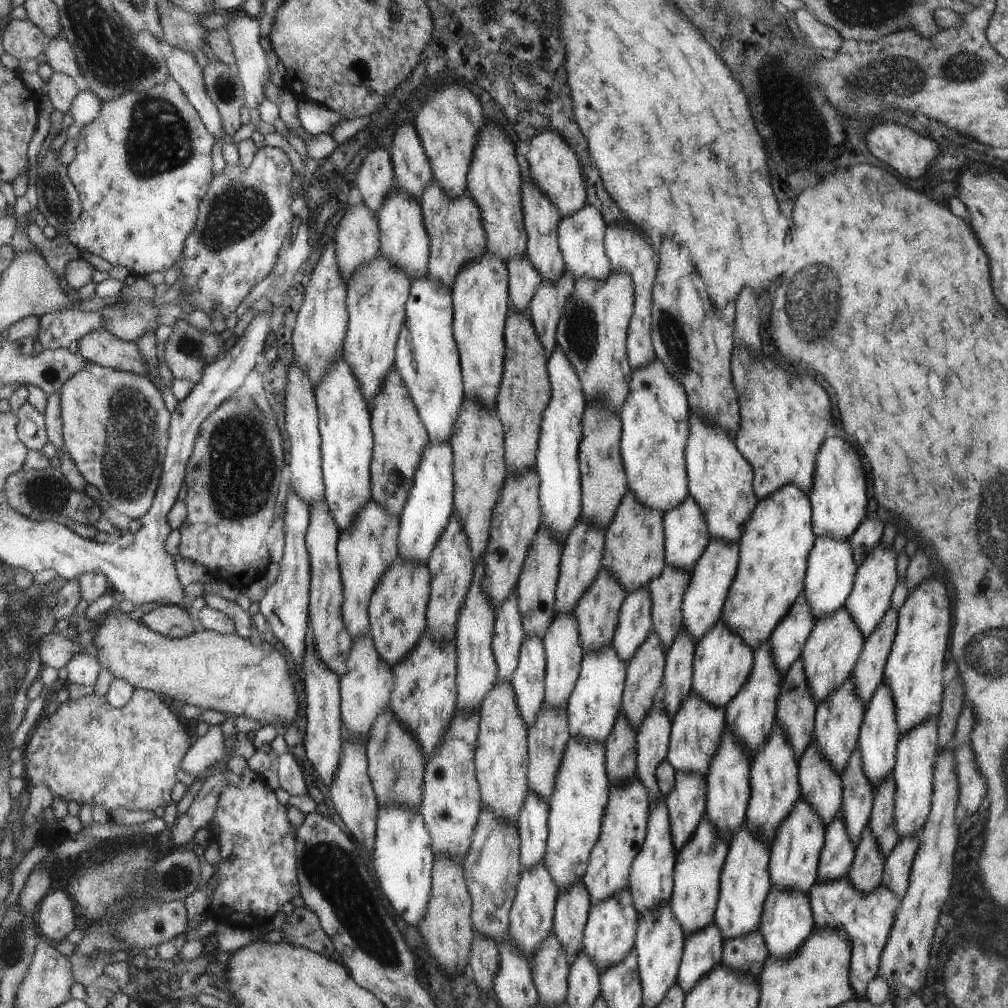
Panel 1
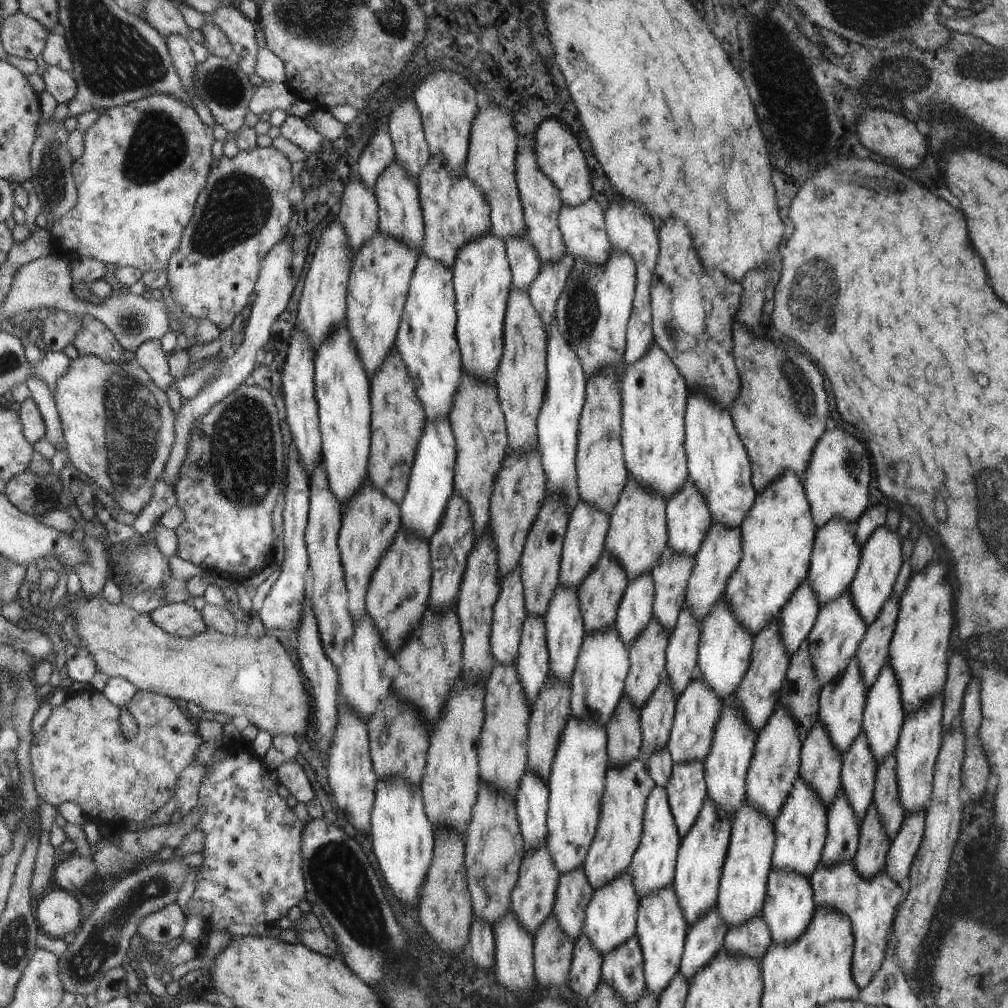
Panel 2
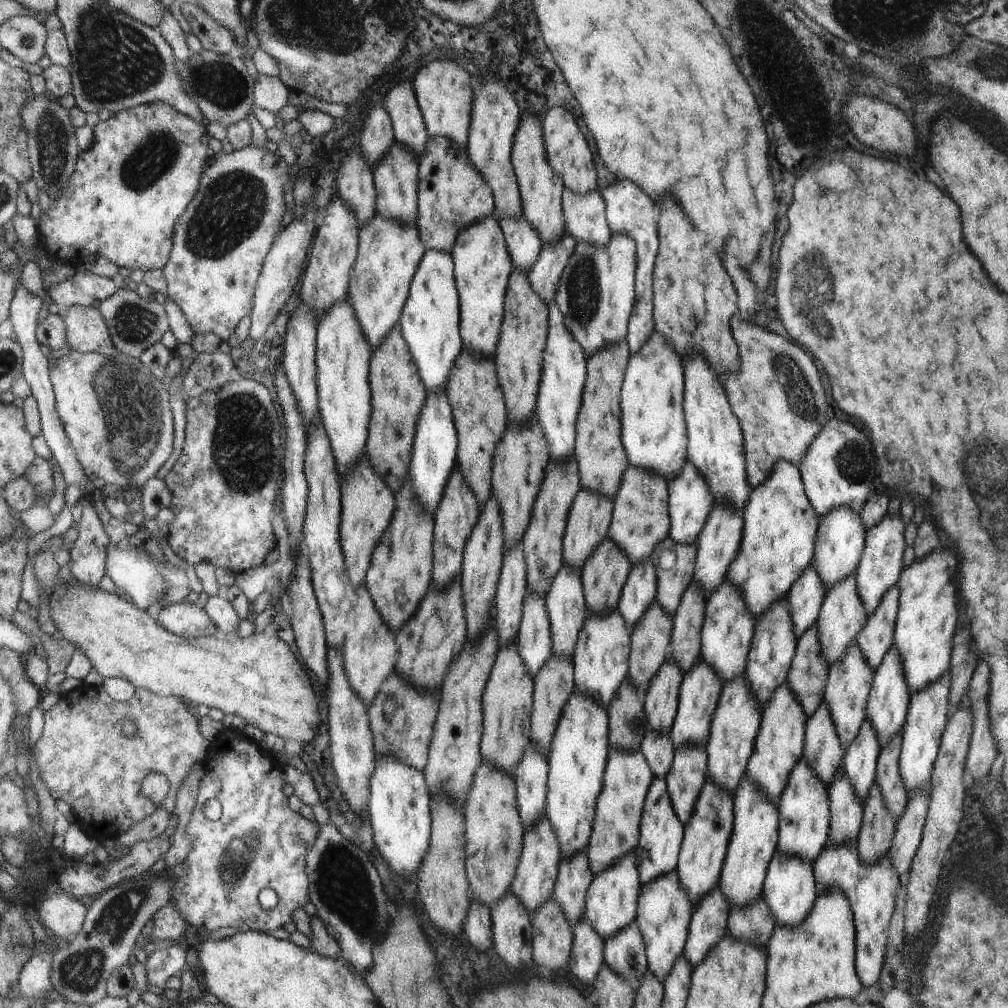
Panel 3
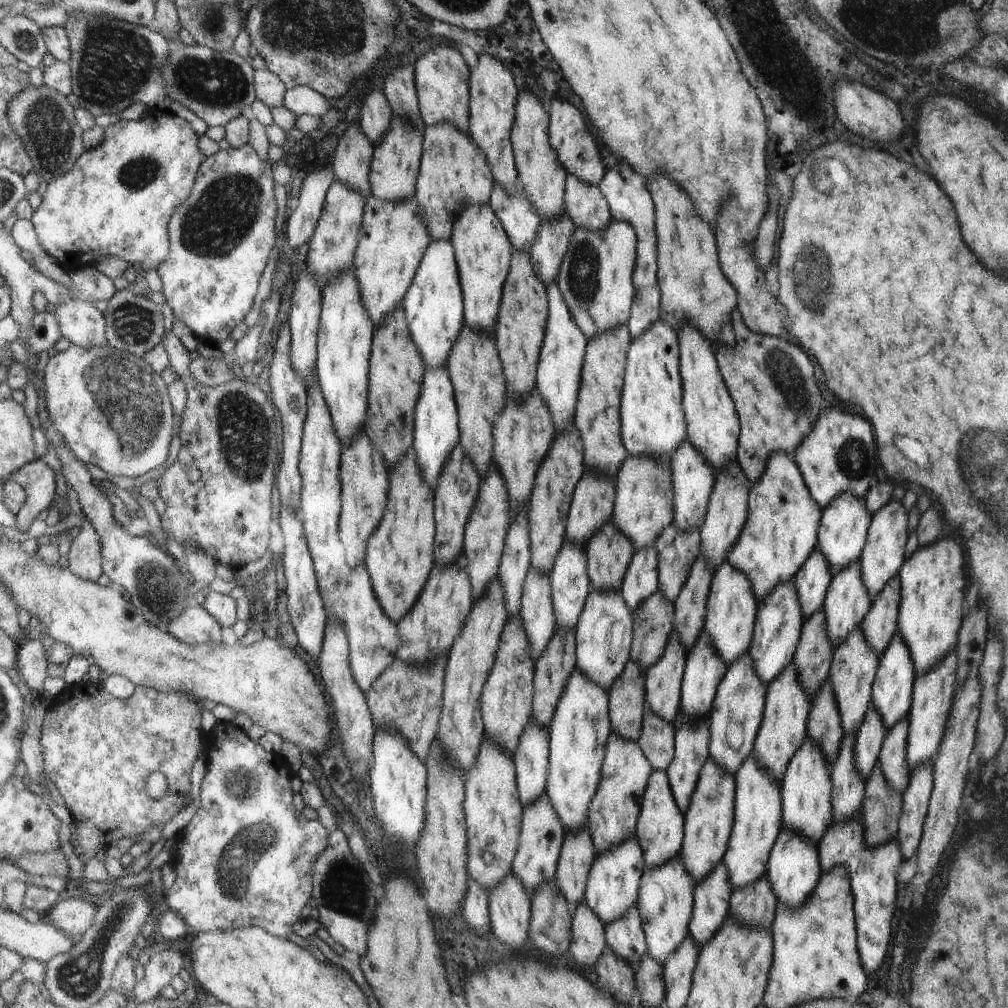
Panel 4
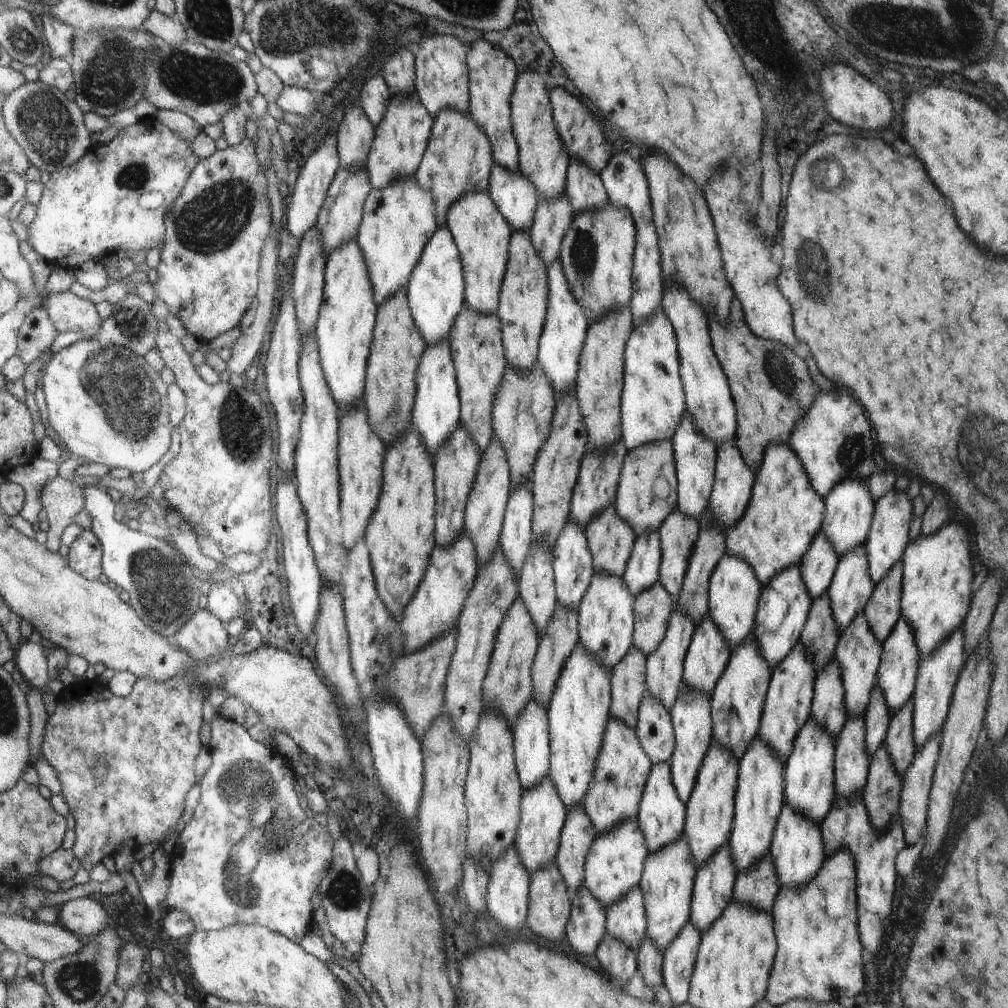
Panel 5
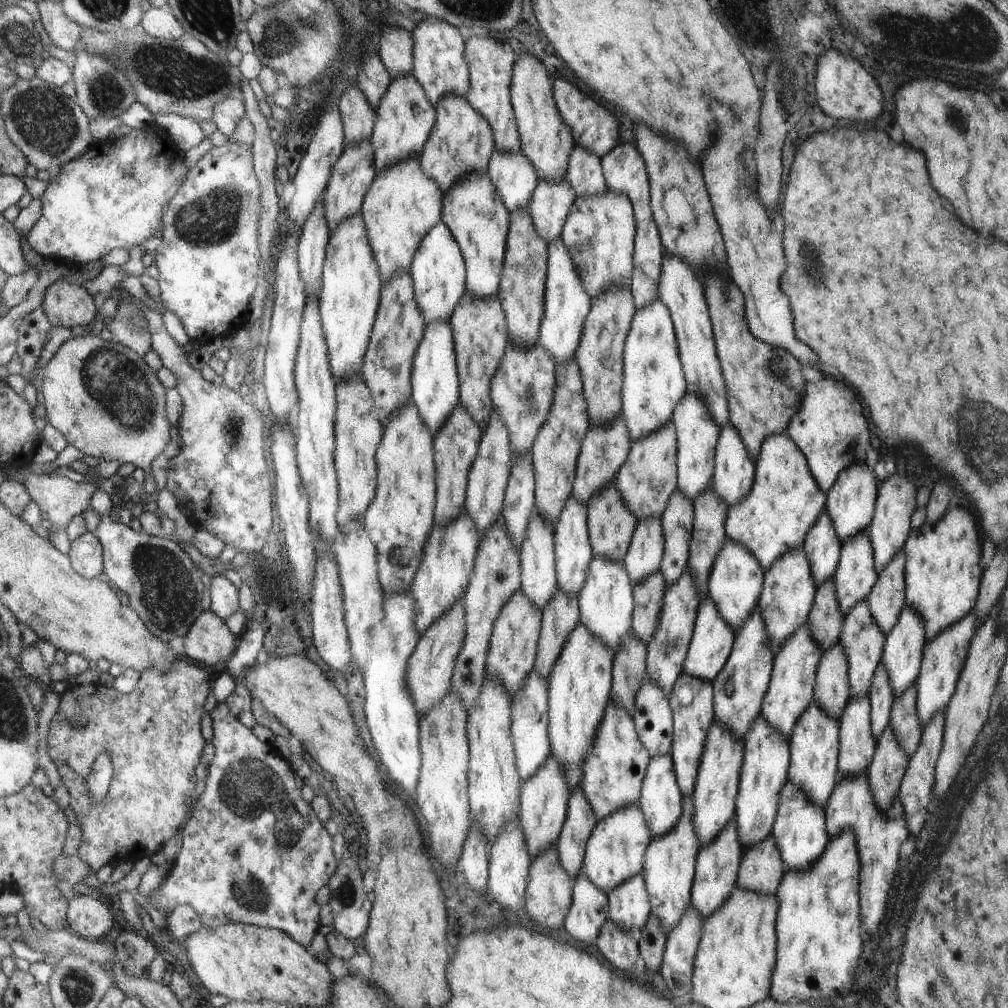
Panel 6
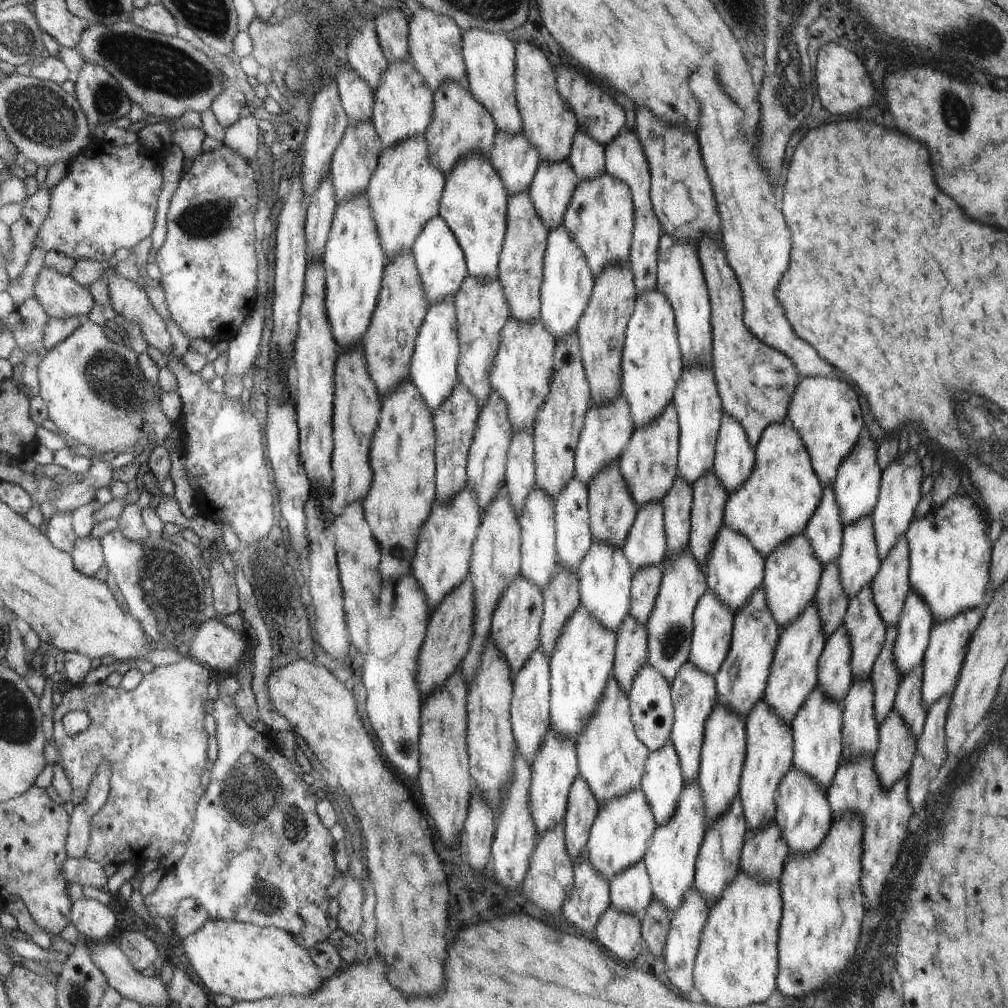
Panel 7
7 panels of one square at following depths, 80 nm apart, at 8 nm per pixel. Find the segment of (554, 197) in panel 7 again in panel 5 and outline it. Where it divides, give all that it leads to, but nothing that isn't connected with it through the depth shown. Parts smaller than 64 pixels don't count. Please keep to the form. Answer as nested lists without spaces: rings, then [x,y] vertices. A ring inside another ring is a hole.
[[[566,191],[554,200],[539,198],[530,228],[530,238],[534,250],[540,254],[546,266],[558,260],[562,242],[574,218],[575,212],[570,206]]]

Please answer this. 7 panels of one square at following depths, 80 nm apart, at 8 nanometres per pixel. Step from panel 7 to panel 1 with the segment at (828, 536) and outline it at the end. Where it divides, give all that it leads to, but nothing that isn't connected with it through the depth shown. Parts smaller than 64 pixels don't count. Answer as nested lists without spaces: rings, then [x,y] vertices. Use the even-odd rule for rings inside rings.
[[[801,594],[771,632],[771,651],[782,674],[802,656],[807,638],[811,636],[816,622],[811,604]]]

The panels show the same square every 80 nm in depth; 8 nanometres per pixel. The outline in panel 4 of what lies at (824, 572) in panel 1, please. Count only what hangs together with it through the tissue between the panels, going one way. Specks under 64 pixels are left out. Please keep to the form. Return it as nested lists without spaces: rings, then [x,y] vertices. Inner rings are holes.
[[[844,494],[826,508],[822,508],[818,539],[815,550],[820,550],[835,574],[847,569],[862,557],[867,545],[867,534],[870,532],[871,512],[867,510],[865,500],[852,494]]]

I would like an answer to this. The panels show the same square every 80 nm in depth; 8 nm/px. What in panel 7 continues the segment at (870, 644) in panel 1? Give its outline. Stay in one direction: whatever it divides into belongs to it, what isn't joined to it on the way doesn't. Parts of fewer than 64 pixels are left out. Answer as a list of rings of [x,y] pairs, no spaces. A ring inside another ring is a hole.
[[[906,536],[896,541],[896,550],[882,558],[879,572],[870,584],[873,601],[887,628],[898,624],[904,600],[909,596],[908,570],[911,570],[911,562],[908,562],[908,545]]]

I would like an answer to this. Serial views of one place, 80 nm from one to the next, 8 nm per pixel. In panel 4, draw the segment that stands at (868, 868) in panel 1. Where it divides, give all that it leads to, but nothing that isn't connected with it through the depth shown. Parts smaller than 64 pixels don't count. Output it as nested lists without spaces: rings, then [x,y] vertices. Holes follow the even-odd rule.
[[[876,762],[868,782],[865,782],[860,815],[864,838],[870,848],[882,846],[896,837],[902,802],[900,794],[888,786],[880,762]]]

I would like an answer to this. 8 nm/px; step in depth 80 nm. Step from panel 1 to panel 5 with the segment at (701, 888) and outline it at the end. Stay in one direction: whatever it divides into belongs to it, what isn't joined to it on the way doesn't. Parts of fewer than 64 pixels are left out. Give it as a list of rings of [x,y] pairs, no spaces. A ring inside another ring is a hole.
[[[712,741],[712,754],[704,757],[704,770],[700,771],[700,782],[696,785],[696,794],[691,794],[687,804],[687,826],[684,836],[693,852],[696,866],[712,856],[726,844],[734,828],[735,797],[738,791],[738,770],[740,761],[718,741]]]

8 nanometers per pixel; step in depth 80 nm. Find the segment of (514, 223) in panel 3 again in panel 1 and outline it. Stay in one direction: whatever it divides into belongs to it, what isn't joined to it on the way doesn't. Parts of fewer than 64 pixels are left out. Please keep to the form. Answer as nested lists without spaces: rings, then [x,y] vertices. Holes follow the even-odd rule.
[[[518,255],[507,262],[509,272],[510,305],[521,311],[528,311],[531,296],[541,283],[538,269],[524,255]]]

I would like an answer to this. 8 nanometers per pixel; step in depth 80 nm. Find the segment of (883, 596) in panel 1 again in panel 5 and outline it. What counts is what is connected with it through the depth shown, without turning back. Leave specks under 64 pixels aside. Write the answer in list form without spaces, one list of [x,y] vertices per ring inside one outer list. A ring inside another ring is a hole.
[[[895,488],[888,490],[875,502],[874,522],[865,542],[864,550],[868,557],[868,574],[871,574],[872,582],[878,583],[888,570],[900,562],[904,556],[904,548],[910,538],[910,518],[912,518],[912,502],[906,496],[906,492],[897,491]]]

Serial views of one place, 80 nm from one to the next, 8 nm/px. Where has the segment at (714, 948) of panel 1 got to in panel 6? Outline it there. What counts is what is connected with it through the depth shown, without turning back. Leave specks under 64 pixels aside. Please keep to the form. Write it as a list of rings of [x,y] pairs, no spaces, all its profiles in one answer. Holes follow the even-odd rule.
[[[734,819],[716,841],[699,849],[698,869],[696,870],[695,887],[692,894],[692,908],[696,908],[704,920],[708,920],[732,894],[732,890],[736,887],[743,854],[744,851],[740,848],[740,842],[738,842],[736,821]]]

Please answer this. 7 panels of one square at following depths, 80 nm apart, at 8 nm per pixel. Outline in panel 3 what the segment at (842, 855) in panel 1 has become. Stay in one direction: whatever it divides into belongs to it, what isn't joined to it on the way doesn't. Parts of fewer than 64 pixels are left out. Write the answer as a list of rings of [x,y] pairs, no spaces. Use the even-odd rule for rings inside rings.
[[[842,766],[836,778],[832,778],[828,794],[831,794],[831,838],[828,846],[857,842],[863,820],[863,804],[856,798],[850,780],[846,780]]]

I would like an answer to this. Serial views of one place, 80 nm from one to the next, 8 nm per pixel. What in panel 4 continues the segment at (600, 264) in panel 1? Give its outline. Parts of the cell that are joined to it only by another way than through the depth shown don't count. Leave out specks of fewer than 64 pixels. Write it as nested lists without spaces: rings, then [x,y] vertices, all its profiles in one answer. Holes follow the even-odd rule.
[[[567,174],[566,216],[572,218],[575,228],[604,230],[611,221],[609,205],[598,186],[578,180]]]

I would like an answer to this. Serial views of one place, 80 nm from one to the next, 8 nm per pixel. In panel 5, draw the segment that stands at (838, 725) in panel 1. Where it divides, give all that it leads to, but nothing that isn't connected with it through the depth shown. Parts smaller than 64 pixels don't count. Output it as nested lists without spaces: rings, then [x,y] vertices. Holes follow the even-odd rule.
[[[864,612],[856,614],[855,621],[846,626],[839,634],[839,640],[835,651],[835,661],[840,666],[842,674],[845,703],[847,704],[848,716],[862,715],[868,704],[871,692],[874,690],[876,676],[881,662],[882,643],[876,640],[870,626],[864,616]]]

